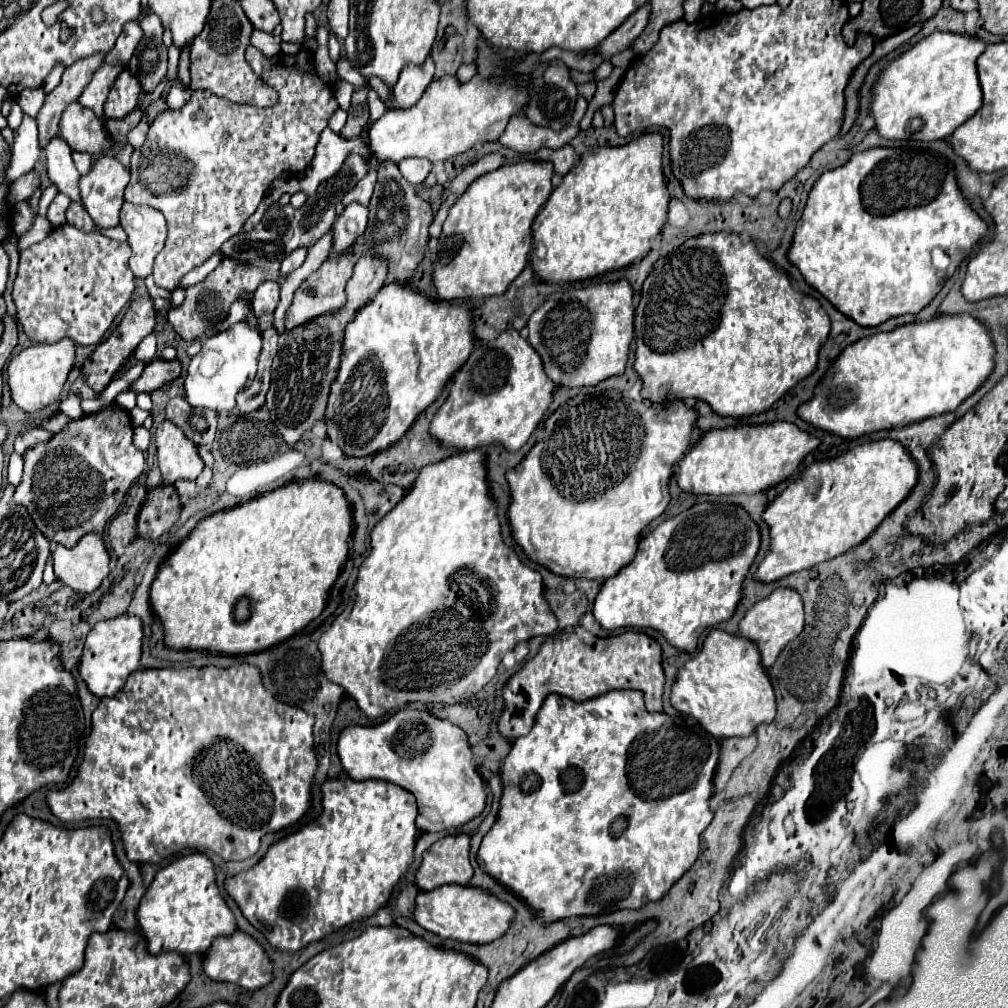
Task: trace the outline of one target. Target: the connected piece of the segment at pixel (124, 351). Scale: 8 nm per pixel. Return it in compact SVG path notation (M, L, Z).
M150 294L142 296L142 298L134 298L130 308L126 310L122 322L118 324L118 328L110 334L110 338L102 344L98 344L94 348L94 352L82 362L82 376L86 378L88 386L96 392L96 396L100 396L102 390L108 388L108 384L112 382L114 374L126 364L126 360L134 354L136 346L140 344L140 340L144 336L148 336L154 330L154 318L156 318L156 310L154 310L154 298Z

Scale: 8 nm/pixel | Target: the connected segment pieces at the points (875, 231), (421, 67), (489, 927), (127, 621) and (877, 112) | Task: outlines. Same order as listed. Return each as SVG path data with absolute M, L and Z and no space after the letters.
M872 148L866 152L854 154L844 166L828 170L818 178L818 182L814 184L814 188L808 194L808 202L802 210L802 218L798 220L798 226L794 230L794 240L792 240L792 246L788 250L788 260L790 260L790 264L794 264L802 272L804 280L812 288L816 288L842 314L846 314L848 318L852 318L860 326L878 326L878 324L882 324L894 316L918 314L940 292L946 276L932 266L930 254L934 248L942 248L948 256L968 256L972 252L974 244L986 234L986 228L988 228L986 222L970 208L962 190L958 188L954 170L944 162L944 158L940 154L926 150L926 148Z
M428 56L422 64L406 64L400 72L398 82L390 90L390 100L386 102L388 108L404 110L412 108L420 94L428 88L434 78L434 60Z
M440 886L432 892L418 892L414 906L414 920L428 932L440 938L452 938L458 942L488 944L500 938L512 922L514 908L508 902L498 900L490 892L472 886Z
M122 614L110 620L102 620L98 622L84 644L82 650L82 658L78 664L80 670L80 678L84 680L86 688L94 694L94 696L110 696L116 694L124 684L128 674L136 672L140 668L140 654L142 654L142 622L138 616L130 616L130 614Z
M934 32L892 60L872 86L874 128L888 140L944 140L982 106L976 60L986 44L968 34Z

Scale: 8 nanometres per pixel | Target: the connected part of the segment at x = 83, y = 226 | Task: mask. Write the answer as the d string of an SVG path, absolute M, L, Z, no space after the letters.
M72 202L72 204L68 206L68 210L66 210L66 220L68 220L68 224L78 226L80 230L86 230L86 232L94 230L94 222L92 222L90 214L88 214L88 212L82 208L82 204L78 204L78 202Z

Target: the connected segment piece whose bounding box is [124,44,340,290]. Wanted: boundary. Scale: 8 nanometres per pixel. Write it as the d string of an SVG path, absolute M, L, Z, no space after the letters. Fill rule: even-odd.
M250 44L246 48L246 62L256 74L262 74L262 78L266 78L266 82L278 90L280 102L276 106L238 106L236 102L220 98L210 90L194 90L182 108L164 110L156 116L156 120L150 124L146 142L132 154L132 178L126 186L124 198L128 202L140 202L162 210L168 222L168 252L160 252L154 260L154 280L156 286L164 290L178 288L178 278L182 278L186 270L200 266L228 238L242 230L246 220L256 212L272 180L292 172L296 176L310 166L320 132L328 126L330 116L340 108L334 96L334 86L320 78L314 66L314 52L310 50L306 52L304 62L300 52L294 56L280 52L266 58Z

